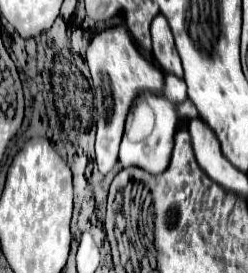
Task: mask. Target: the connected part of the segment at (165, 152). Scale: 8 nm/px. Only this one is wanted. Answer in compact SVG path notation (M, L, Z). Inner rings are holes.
M143 93L143 99L155 113L155 127L143 141L121 141L119 161L123 167L139 167L151 175L167 169L173 149L173 135L177 129L177 103L155 93Z

